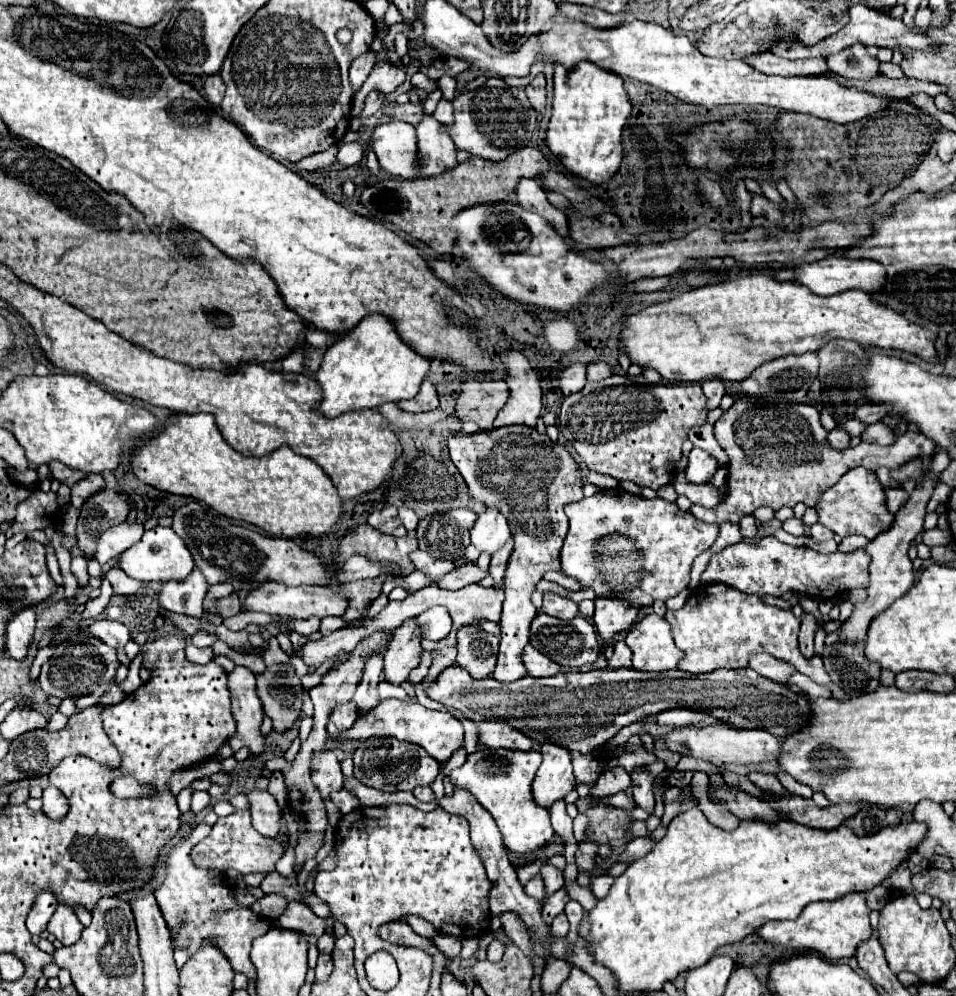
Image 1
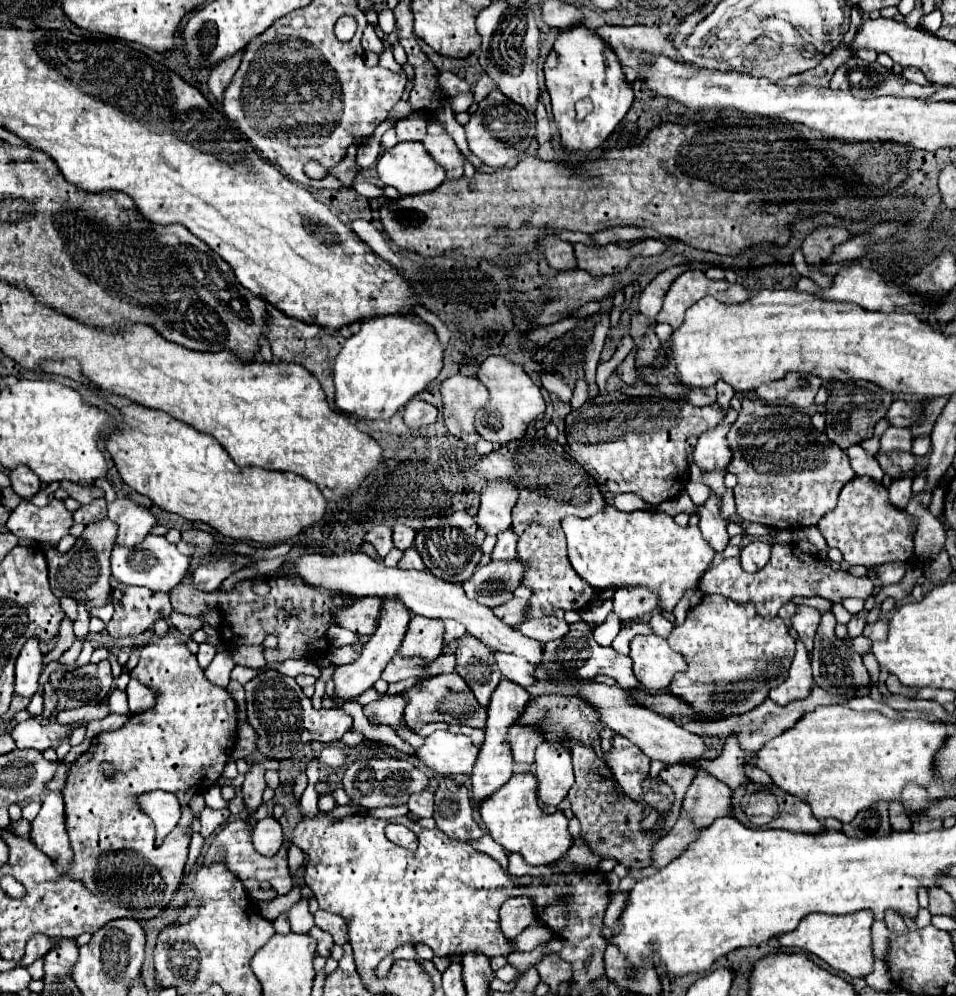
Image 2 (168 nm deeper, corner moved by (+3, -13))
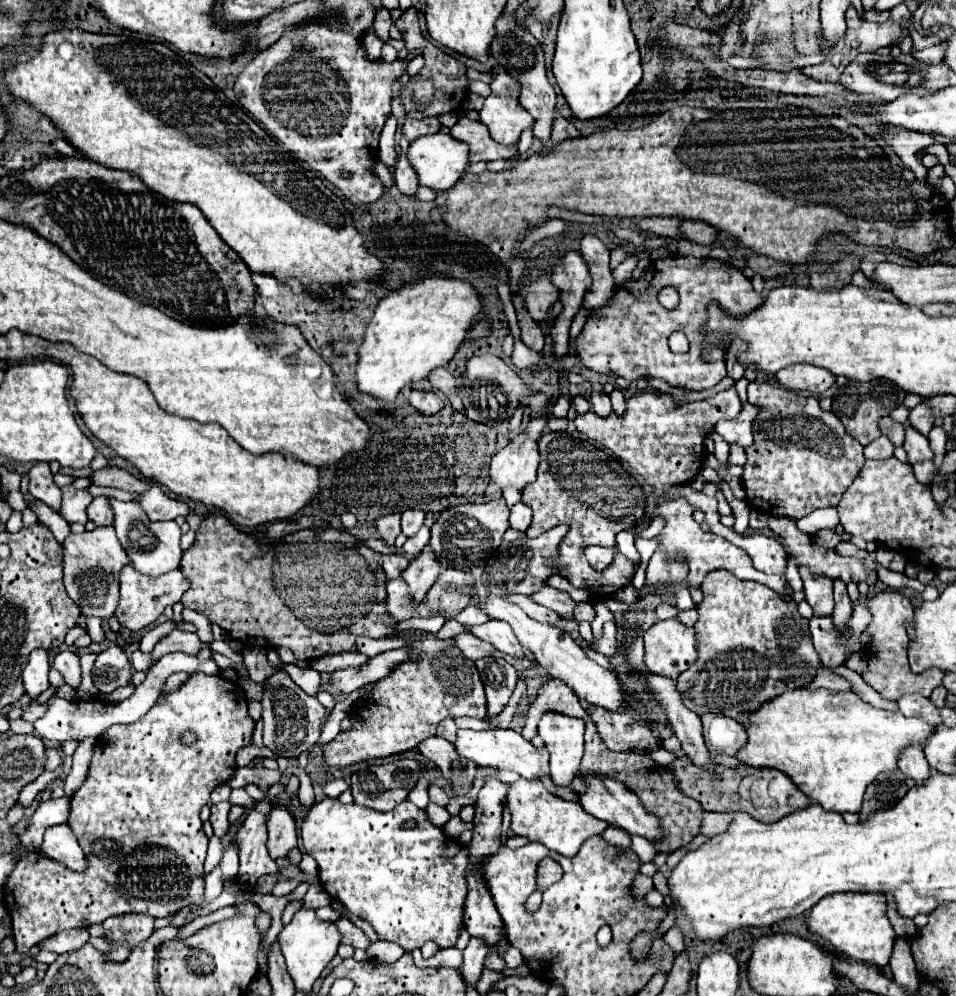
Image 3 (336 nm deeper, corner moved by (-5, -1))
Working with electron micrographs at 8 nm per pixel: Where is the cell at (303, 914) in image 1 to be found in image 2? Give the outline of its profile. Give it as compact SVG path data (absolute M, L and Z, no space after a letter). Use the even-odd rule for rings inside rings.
M314 926L314 928L308 932L308 936L314 936L314 940L318 942L318 946L316 946L316 952L318 952L320 956L328 958L328 956L330 956L330 948L332 948L332 944L334 944L332 936L330 936L328 932L320 930L318 926Z

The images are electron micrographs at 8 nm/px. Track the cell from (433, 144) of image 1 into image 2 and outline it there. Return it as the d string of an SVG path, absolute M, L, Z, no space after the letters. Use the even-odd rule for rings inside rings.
M440 134L440 136L426 136L422 140L426 152L440 162L440 166L446 170L446 180L454 180L462 176L462 164L464 164L464 156L460 154L458 146L454 144L454 140L448 134Z

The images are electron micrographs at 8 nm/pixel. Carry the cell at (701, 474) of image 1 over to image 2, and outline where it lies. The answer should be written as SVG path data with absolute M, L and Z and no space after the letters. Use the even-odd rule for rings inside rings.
M730 426L712 428L712 430L706 430L698 438L698 444L692 452L692 458L694 458L694 464L700 470L704 470L704 472L726 470L726 466L732 460L732 452L730 452L728 442L726 442L726 432L728 430L730 430Z

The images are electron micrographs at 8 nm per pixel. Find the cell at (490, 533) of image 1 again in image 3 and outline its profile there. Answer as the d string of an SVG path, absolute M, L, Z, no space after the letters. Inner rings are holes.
M540 414L530 420L528 428L520 432L508 446L504 446L490 464L490 480L500 488L516 486L524 488L536 480L536 470L540 462L538 438L546 432L548 418L552 414Z

